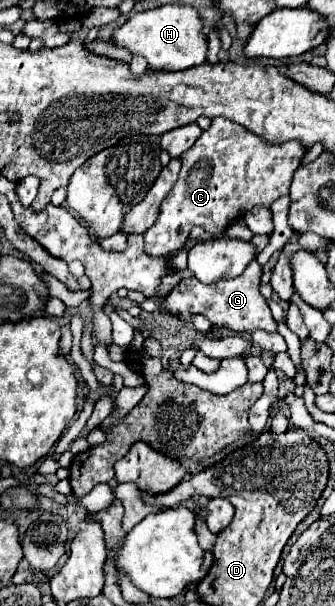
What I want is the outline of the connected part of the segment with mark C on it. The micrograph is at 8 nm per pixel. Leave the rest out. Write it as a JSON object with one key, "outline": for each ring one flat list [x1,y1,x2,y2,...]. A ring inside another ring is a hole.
{"outline":[[214,118,212,126,182,154,178,182,164,198,154,226,144,232,146,252,150,256,170,256,184,248,194,226,204,228,208,236,220,236,234,218,254,206,270,208,274,200,288,194,292,176,300,166,304,152,306,148,298,140,268,144,264,138,254,136,232,120]]}

